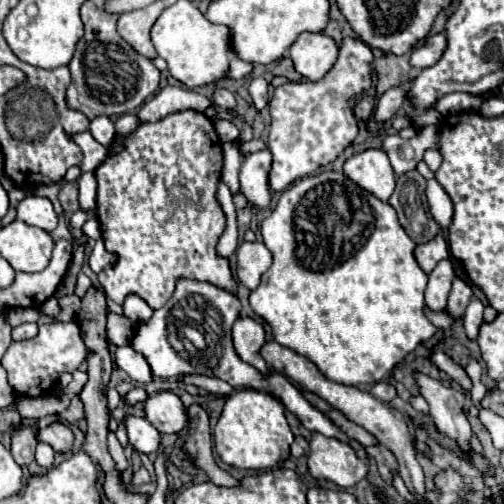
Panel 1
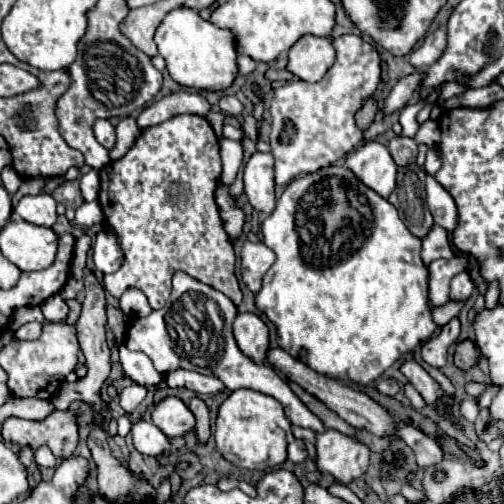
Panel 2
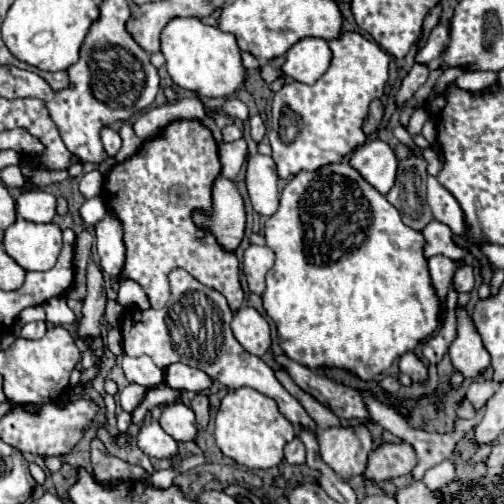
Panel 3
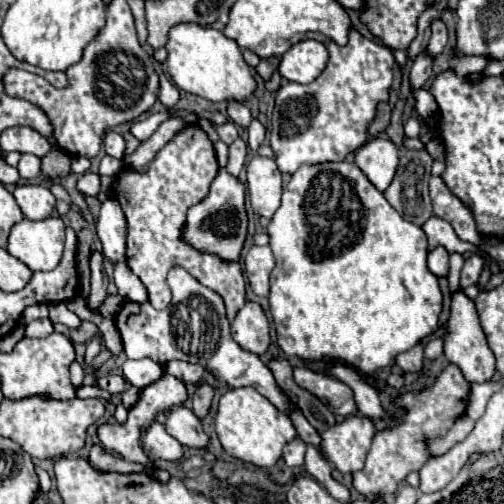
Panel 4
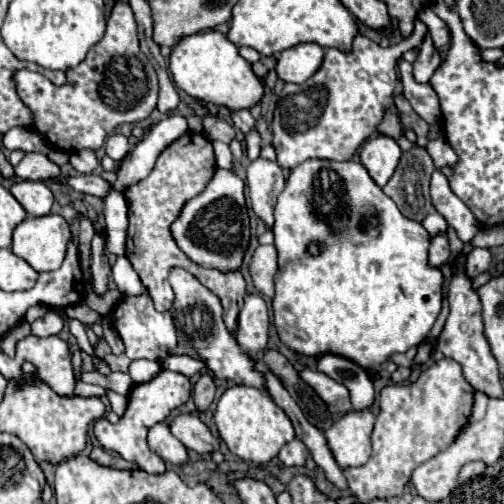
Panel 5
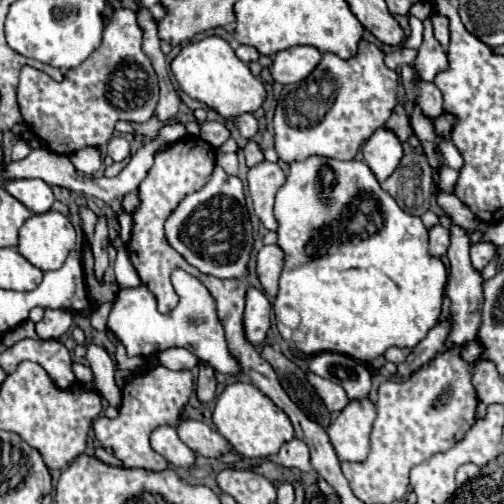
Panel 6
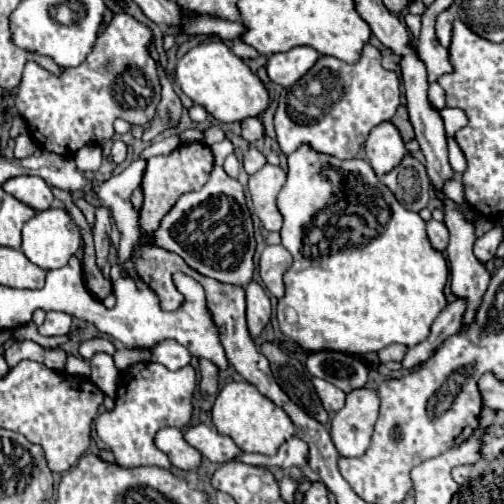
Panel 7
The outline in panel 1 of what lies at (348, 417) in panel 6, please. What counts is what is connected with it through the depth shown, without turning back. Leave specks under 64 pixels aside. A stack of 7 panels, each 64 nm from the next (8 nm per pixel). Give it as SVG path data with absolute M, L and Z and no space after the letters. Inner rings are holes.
M314 434L310 440L308 468L314 478L324 478L340 488L350 488L368 472L370 460L360 460L356 450L342 440Z

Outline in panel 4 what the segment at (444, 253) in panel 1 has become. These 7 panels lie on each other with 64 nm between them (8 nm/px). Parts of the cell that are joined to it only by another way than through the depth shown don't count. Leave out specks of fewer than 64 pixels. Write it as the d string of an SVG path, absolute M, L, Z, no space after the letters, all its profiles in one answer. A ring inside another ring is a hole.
M430 216L422 230L426 232L428 236L428 248L436 248L436 246L444 246L448 252L476 252L478 248L469 242L462 242L458 240L458 236L454 234L452 226L446 222L446 220L440 220L438 216Z

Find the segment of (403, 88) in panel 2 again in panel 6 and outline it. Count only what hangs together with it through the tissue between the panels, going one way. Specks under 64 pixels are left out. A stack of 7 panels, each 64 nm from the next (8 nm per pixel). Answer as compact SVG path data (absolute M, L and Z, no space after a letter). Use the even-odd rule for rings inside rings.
M432 8L432 14L424 20L424 42L418 50L418 58L414 62L414 68L424 82L432 82L438 72L448 70L448 56L442 50L440 42L432 34L432 16L436 16L436 8Z

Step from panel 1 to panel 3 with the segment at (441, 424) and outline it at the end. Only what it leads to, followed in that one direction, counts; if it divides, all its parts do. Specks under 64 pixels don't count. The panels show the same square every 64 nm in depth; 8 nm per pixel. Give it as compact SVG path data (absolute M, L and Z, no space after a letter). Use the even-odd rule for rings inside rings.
M406 352L404 356L400 356L400 372L408 374L412 380L424 380L428 374L424 362L414 352Z

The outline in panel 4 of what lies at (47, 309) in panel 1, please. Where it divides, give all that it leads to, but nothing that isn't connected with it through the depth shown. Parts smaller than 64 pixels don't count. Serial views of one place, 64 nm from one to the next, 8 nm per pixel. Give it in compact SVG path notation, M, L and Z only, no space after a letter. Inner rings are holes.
M60 302L60 304L50 304L50 320L52 322L62 322L62 324L66 324L68 328L80 328L80 318L74 314L74 312L70 312L68 308L66 308L66 304L64 302Z

